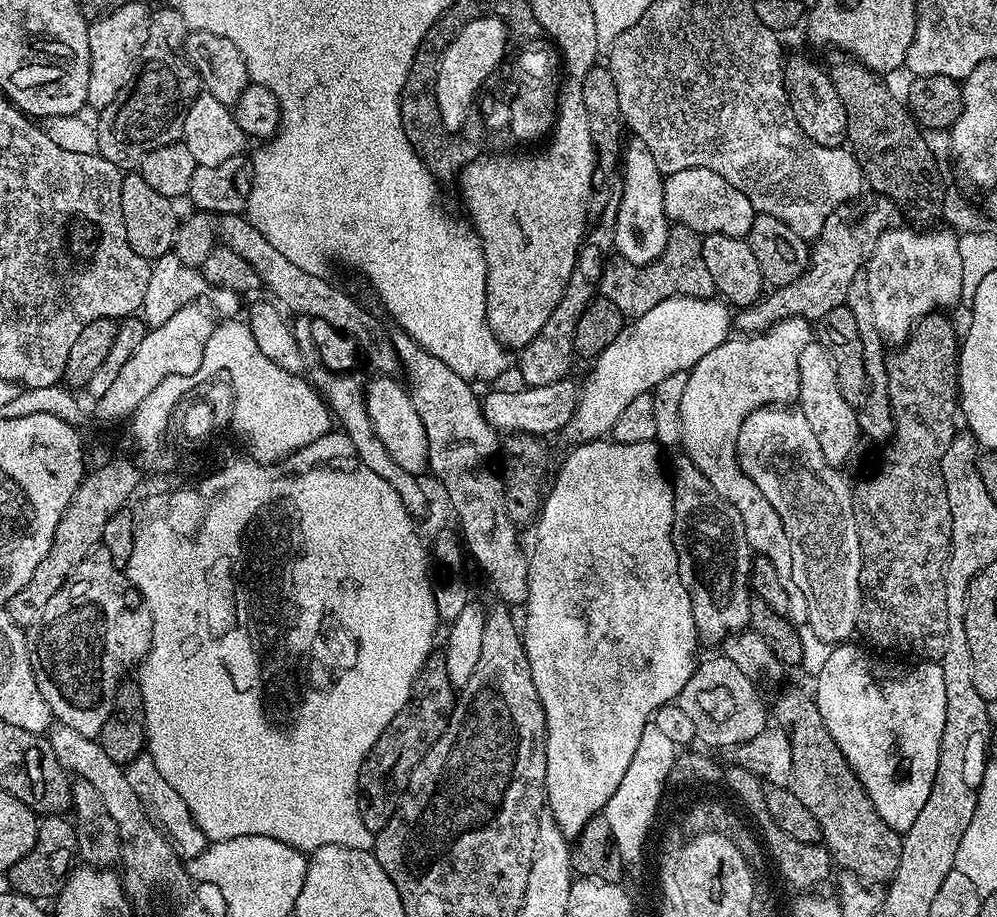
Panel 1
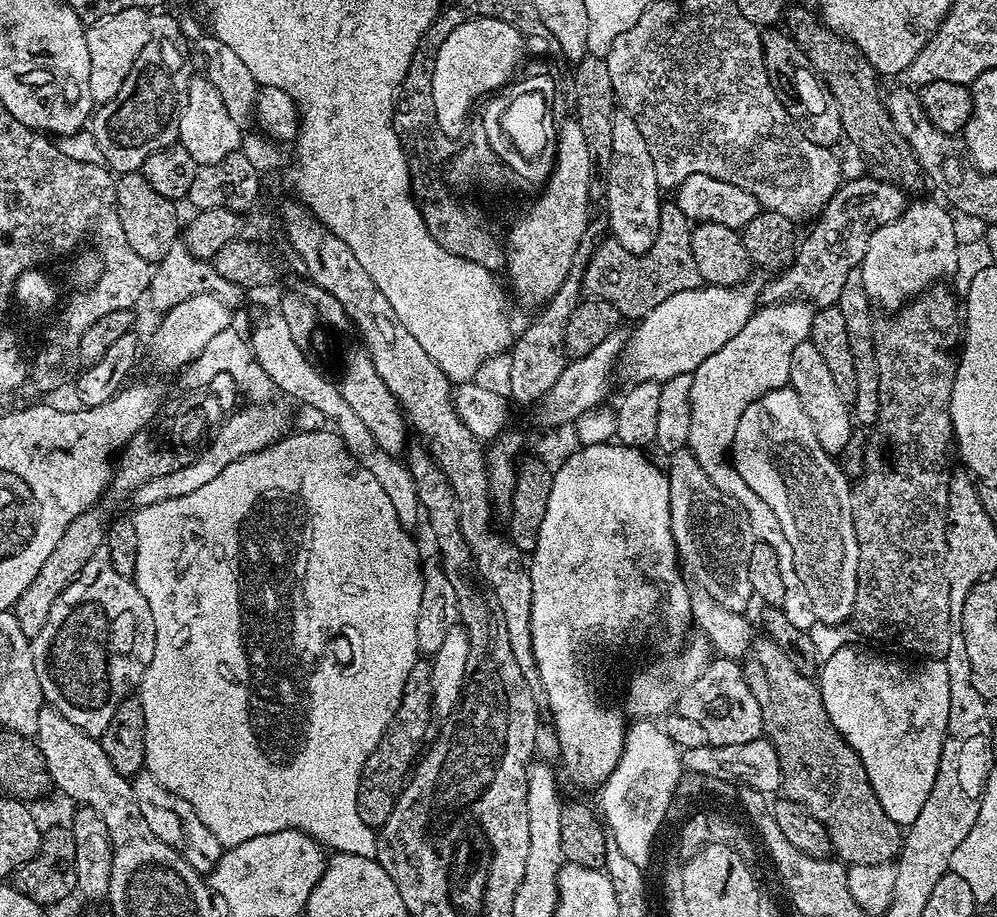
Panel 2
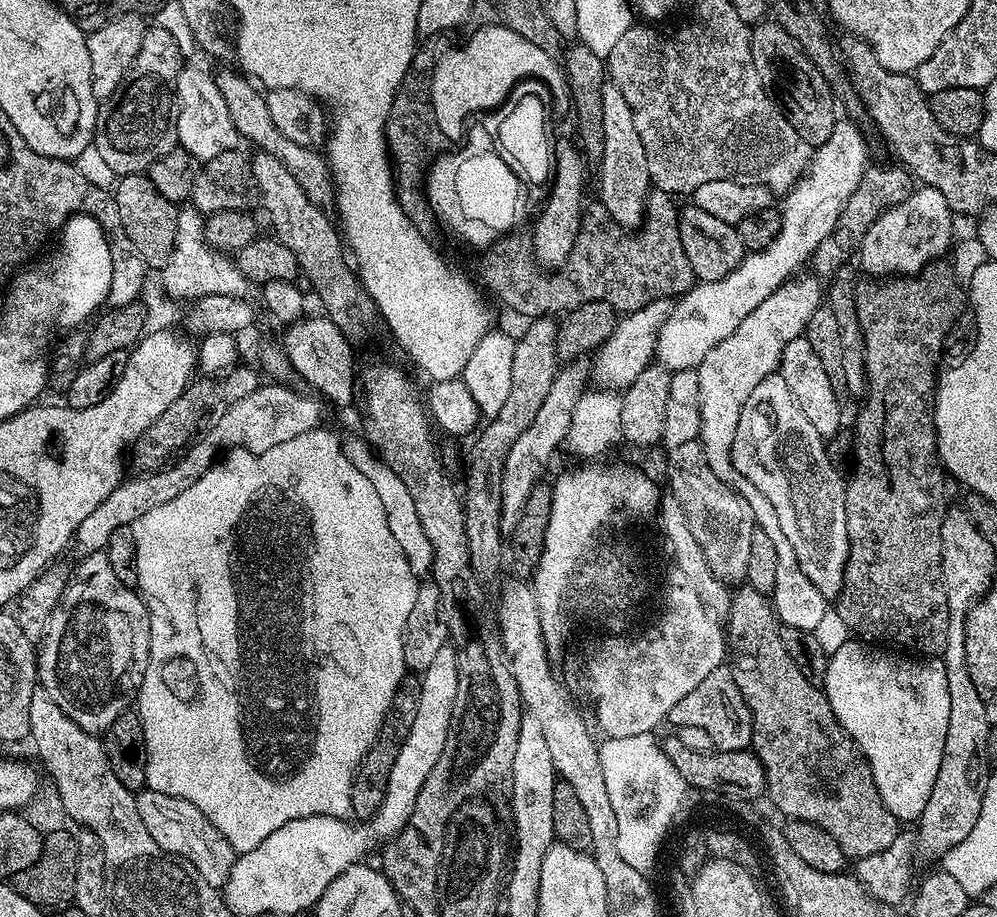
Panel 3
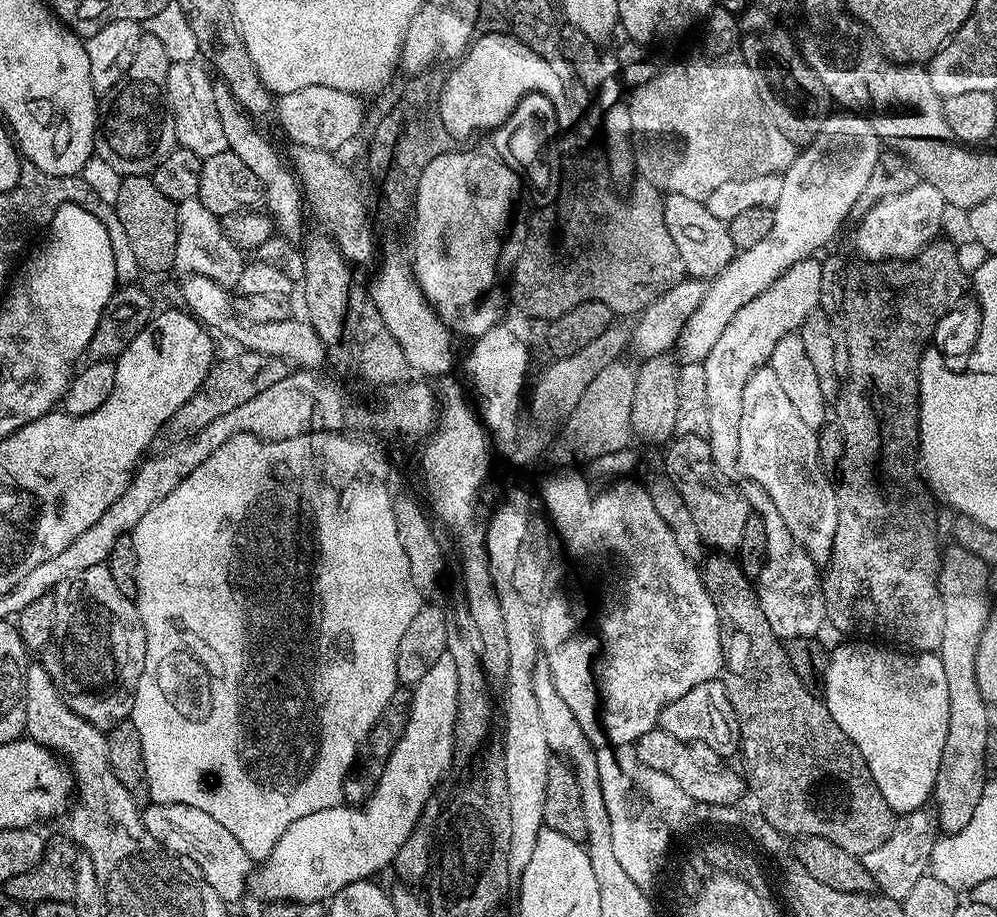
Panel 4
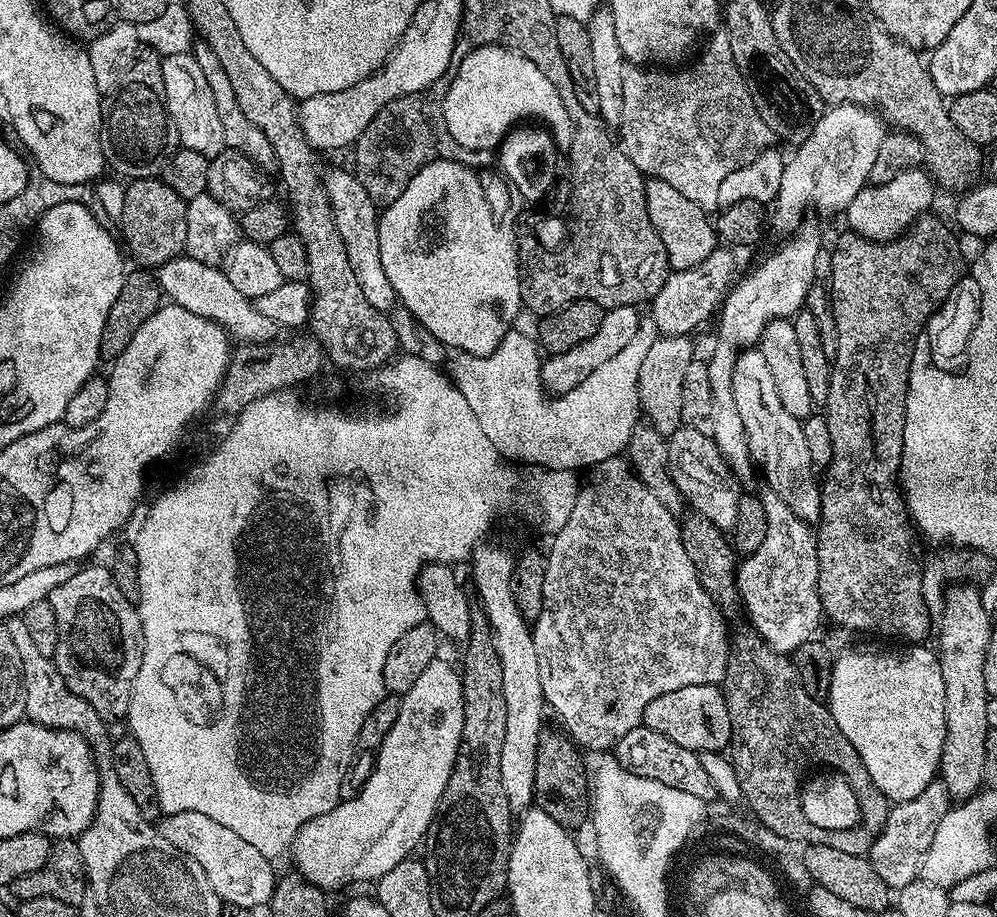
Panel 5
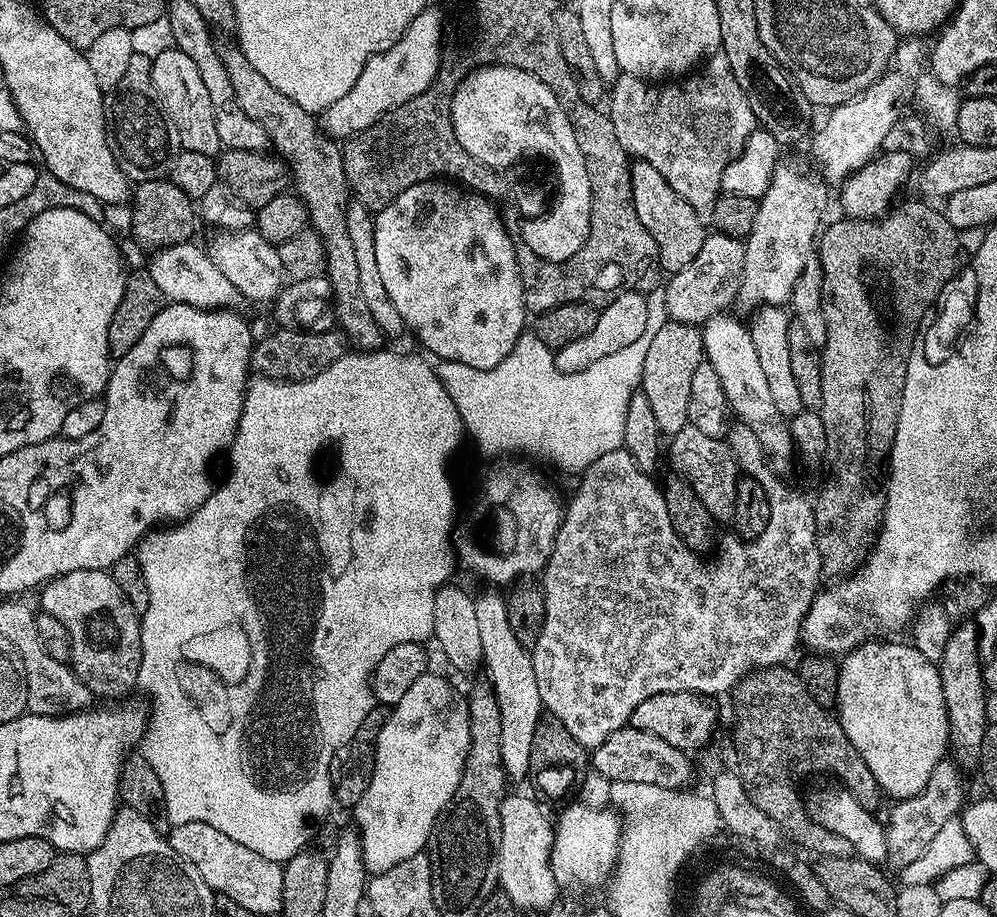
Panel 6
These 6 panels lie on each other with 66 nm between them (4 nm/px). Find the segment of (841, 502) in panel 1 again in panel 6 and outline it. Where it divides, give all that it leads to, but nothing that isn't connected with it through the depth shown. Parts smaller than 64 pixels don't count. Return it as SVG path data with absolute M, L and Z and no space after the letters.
M732 314L712 316L702 325L704 355L722 382L722 390L731 411L740 415L737 416L739 423L750 426L750 430L758 434L758 442L762 442L769 461L777 469L784 470L794 460L791 430L785 417L780 415L778 406L774 406L774 398L770 398L770 386L766 383L762 365L758 363L758 353L754 351L754 338L749 325L728 315Z

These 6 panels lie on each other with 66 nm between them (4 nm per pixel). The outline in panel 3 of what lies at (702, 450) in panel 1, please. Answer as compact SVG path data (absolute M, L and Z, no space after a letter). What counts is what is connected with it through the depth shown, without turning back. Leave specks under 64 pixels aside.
M793 278L774 294L770 294L770 298L766 298L766 302L758 306L758 310L753 310L751 314L746 314L746 318L742 318L742 326L738 326L738 330L734 330L734 334L730 334L726 342L718 342L718 346L714 346L714 350L710 350L706 358L702 358L699 368L696 369L702 414L698 439L704 448L706 462L710 462L710 470L714 470L714 474L718 474L722 482L731 484L739 496L750 502L750 510L754 510L759 531L765 532L770 542L774 542L774 550L778 556L778 572L770 599L777 621L783 627L798 628L805 634L812 634L824 620L826 598L816 589L814 582L810 582L810 578L802 574L794 558L794 546L790 546L786 533L782 531L782 525L778 523L774 505L762 495L758 486L754 486L754 482L750 482L750 478L742 478L742 474L738 474L738 470L732 464L732 439L734 430L738 430L738 418L742 414L742 406L746 406L746 398L750 398L758 382L762 382L779 369L782 350L786 350L786 344L804 335L804 327L810 322L810 314L814 314L814 310L821 307L821 281L816 278L800 279Z

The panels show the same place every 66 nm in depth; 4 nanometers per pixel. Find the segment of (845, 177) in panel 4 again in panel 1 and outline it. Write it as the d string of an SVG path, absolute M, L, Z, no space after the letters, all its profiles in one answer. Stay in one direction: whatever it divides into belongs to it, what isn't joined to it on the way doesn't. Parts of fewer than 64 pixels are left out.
M674 294L670 298L658 302L658 306L654 306L654 310L646 310L646 314L635 317L633 324L636 325L632 329L625 326L618 336L600 352L600 355L595 357L593 364L596 365L593 366L592 373L585 378L581 388L579 385L572 414L566 425L566 433L568 432L572 442L599 440L607 437L611 433L614 422L618 422L618 414L622 414L622 410L626 410L626 406L630 406L630 402L634 402L634 398L638 398L638 394L651 392L662 378L666 378L670 374L688 372L699 360L706 358L706 354L710 354L710 350L714 350L719 344L723 344L725 340L729 339L734 316L731 311L729 313L728 311L730 311L729 305L716 298L700 300L696 296Z

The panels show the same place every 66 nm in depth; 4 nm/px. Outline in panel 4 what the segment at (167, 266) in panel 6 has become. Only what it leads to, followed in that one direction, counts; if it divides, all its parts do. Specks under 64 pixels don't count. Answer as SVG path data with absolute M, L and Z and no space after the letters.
M188 274L183 277L184 285L180 292L184 295L183 307L191 312L205 328L213 333L221 332L232 340L237 340L241 349L258 354L270 354L274 358L282 358L290 366L297 369L320 370L329 359L328 350L325 348L320 335L316 333L316 327L309 324L307 319L291 320L285 318L278 322L262 322L251 324L241 320L232 310L233 297L223 287L221 281L211 280L205 276Z

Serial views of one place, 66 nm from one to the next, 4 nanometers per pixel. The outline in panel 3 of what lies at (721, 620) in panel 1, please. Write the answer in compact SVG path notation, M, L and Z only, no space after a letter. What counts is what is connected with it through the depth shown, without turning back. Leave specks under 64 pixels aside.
M699 439L667 449L668 484L670 494L678 498L682 506L682 514L686 514L686 526L690 526L690 534L702 550L702 558L706 558L706 566L726 586L740 586L746 580L746 565L750 554L750 538L758 530L754 510L750 510L750 502L742 498L732 489L731 484L722 482L714 470L710 470L710 462L706 462L706 454Z

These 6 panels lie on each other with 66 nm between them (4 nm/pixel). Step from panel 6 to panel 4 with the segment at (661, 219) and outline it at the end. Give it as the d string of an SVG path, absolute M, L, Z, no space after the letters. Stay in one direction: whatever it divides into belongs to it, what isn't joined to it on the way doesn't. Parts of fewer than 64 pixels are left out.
M667 193L664 196L664 221L689 277L714 277L736 256L738 250L734 246L734 238L730 238L727 223L714 218L714 214L710 214L707 203L703 200L686 198L686 194Z

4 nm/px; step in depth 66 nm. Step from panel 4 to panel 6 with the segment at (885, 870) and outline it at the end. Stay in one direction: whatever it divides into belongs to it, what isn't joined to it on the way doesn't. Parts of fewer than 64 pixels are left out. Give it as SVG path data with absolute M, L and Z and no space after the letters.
M945 758L934 766L926 786L918 794L905 800L893 803L892 813L886 819L886 846L888 847L887 863L893 864L896 870L910 866L924 853L926 846L934 842L934 834L946 826L946 822L953 819L965 807L964 776L961 765L955 759Z

